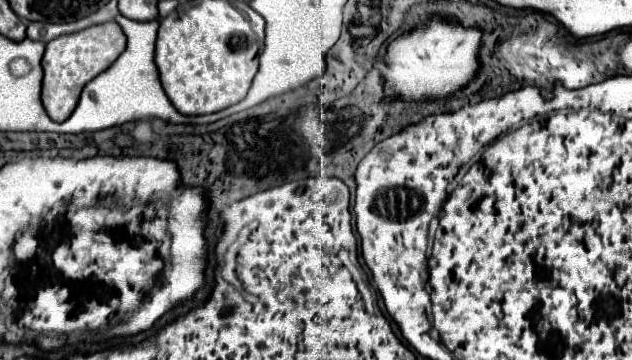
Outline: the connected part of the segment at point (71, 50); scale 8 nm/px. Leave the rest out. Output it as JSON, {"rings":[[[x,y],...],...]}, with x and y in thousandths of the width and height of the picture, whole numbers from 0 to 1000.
{"rings":[[[169,58],[116,97],[97,97],[74,119],[71,153],[65,169],[68,186],[68,247],[65,281],[74,319],[84,336],[103,336],[112,308],[119,303],[128,247],[157,203],[172,192],[172,181],[195,147],[198,136],[198,97],[182,58]]]}

